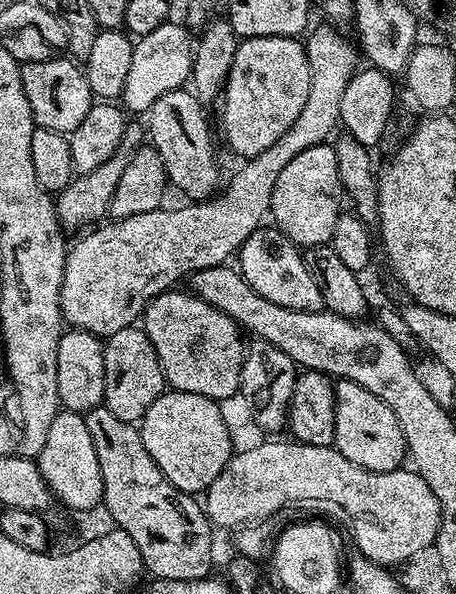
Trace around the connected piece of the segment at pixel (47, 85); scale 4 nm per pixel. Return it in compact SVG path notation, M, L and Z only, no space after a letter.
M66 55L50 57L46 61L28 61L22 65L22 82L24 83L24 95L28 95L28 107L32 107L35 126L39 129L56 131L57 133L71 134L76 127L88 115L90 106L95 104L94 93L88 87L83 66L77 60Z

